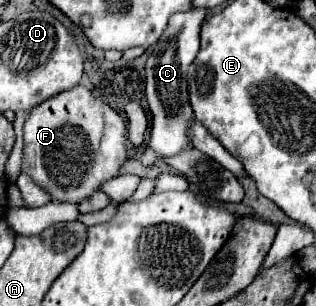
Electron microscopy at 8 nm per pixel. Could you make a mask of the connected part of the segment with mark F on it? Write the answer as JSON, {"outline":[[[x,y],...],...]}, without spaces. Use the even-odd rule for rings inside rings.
{"outline":[[[74,86],[68,92],[60,92],[44,100],[40,106],[32,108],[24,122],[22,174],[28,174],[40,188],[44,188],[52,196],[52,202],[80,204],[82,200],[98,192],[104,182],[116,178],[128,158],[126,118],[112,106],[94,98],[92,92],[84,86]]]}

